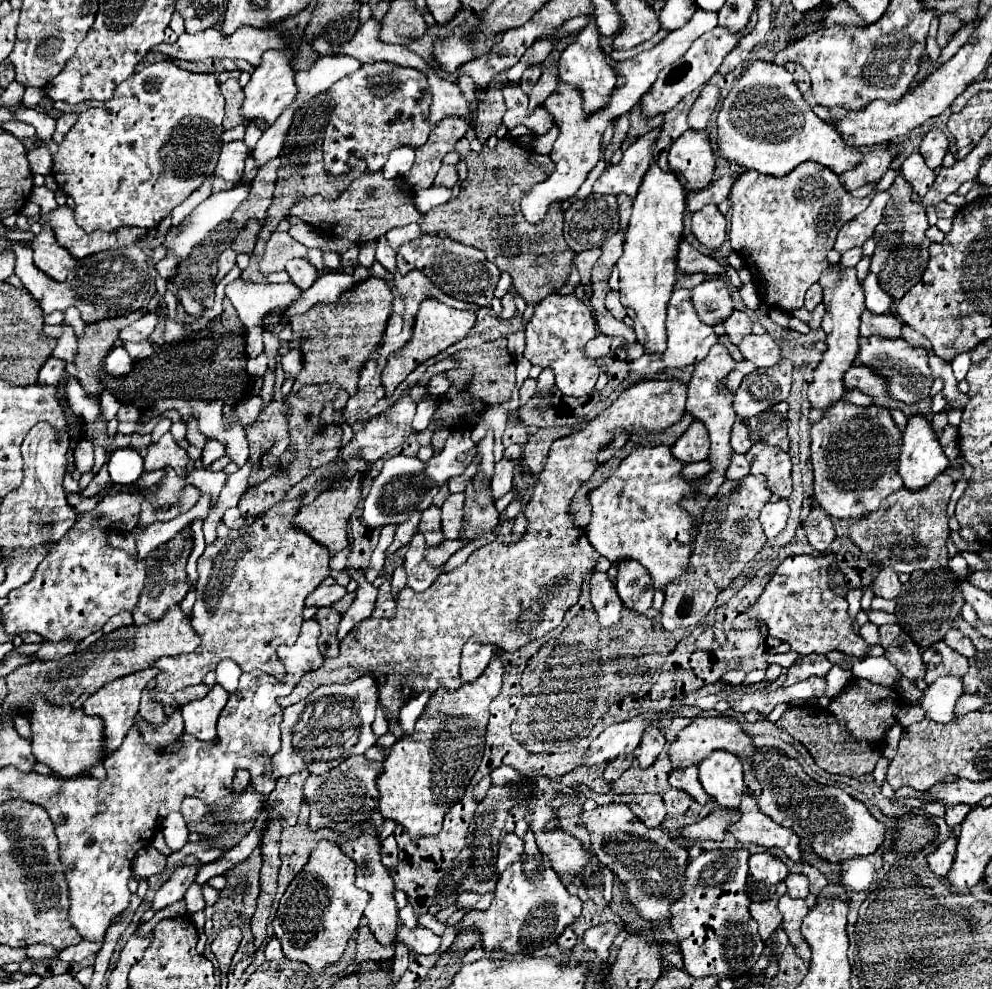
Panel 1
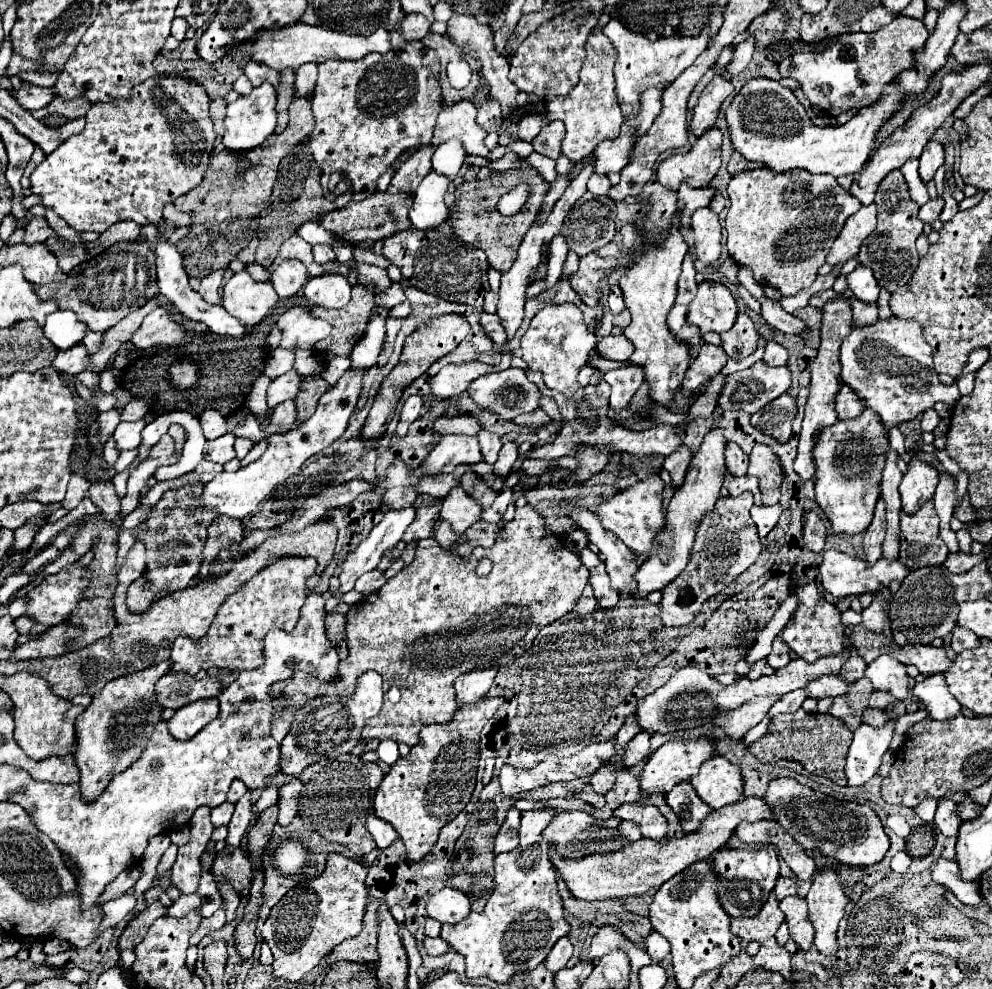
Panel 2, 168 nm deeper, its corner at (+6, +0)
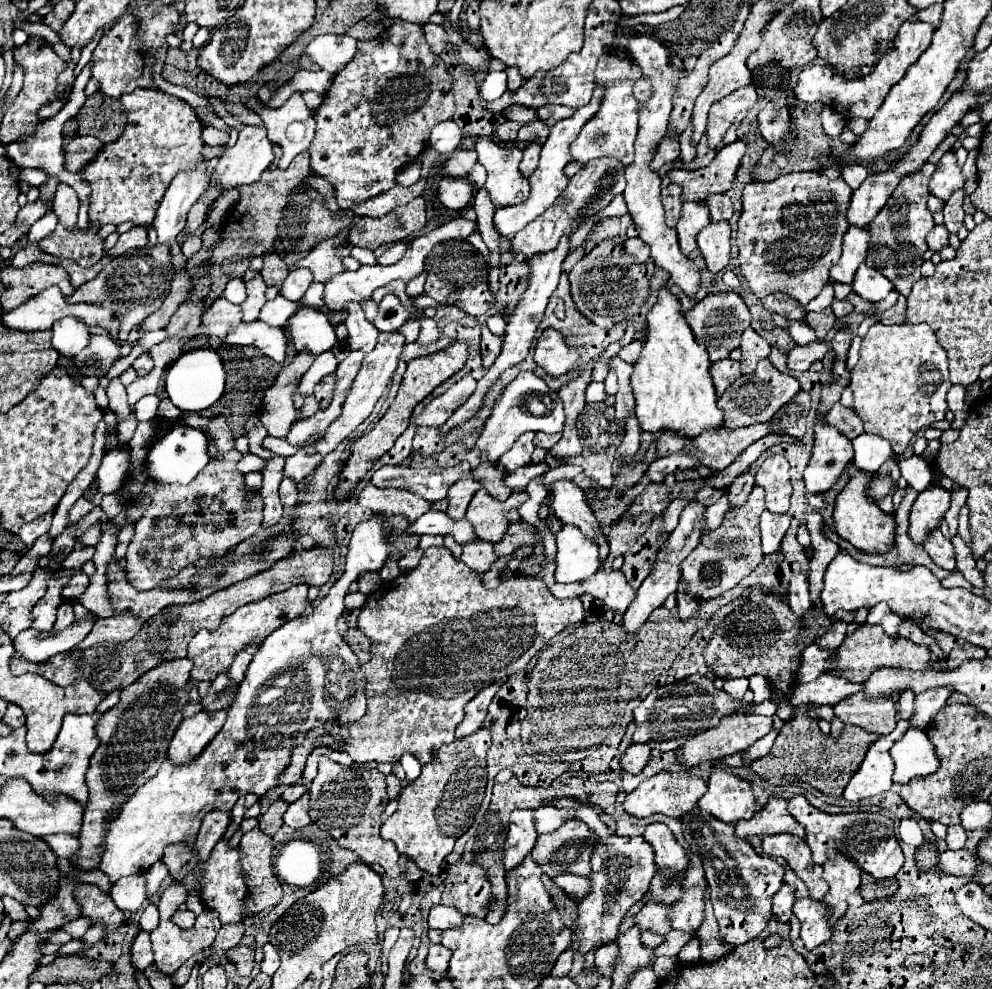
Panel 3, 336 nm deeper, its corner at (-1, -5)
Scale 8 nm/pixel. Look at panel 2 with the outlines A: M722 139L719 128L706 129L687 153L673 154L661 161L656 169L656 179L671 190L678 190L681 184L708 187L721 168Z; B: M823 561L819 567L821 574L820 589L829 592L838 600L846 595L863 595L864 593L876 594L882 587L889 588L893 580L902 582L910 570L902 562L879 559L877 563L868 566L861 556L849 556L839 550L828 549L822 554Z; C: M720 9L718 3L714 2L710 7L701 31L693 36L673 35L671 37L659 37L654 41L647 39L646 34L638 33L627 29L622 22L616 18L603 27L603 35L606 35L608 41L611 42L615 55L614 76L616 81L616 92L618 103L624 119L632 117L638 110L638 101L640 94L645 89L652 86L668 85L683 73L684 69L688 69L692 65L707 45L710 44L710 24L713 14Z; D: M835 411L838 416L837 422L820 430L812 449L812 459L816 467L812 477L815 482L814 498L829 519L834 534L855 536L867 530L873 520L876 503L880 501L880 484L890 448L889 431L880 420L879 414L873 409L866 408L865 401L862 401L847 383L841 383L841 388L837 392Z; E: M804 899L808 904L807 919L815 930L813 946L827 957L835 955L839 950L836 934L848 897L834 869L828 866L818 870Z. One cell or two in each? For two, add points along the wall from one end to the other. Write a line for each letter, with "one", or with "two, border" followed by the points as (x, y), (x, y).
A: one
B: one
C: one
D: two, border (866, 408), (851, 418), (838, 419)
E: one

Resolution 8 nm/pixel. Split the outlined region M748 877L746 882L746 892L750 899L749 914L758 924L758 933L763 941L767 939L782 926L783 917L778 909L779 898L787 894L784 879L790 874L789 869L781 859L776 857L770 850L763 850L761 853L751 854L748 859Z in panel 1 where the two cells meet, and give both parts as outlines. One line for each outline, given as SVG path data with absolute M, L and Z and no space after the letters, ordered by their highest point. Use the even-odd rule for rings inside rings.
M770 850L751 854L748 866L746 892L750 902L769 901L775 895L777 884L790 874L787 865Z
M784 882L777 884L776 887L775 895L769 901L749 904L749 914L758 924L758 933L763 943L766 943L767 939L782 926L783 917L778 909L778 901L780 897L787 894L787 890Z

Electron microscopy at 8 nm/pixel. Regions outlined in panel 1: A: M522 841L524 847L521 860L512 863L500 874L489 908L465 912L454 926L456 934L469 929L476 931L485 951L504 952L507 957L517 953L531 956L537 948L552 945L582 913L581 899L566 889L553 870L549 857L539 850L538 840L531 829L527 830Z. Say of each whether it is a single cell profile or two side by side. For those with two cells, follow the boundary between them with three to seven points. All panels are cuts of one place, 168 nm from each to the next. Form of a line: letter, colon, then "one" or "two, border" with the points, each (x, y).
A: one

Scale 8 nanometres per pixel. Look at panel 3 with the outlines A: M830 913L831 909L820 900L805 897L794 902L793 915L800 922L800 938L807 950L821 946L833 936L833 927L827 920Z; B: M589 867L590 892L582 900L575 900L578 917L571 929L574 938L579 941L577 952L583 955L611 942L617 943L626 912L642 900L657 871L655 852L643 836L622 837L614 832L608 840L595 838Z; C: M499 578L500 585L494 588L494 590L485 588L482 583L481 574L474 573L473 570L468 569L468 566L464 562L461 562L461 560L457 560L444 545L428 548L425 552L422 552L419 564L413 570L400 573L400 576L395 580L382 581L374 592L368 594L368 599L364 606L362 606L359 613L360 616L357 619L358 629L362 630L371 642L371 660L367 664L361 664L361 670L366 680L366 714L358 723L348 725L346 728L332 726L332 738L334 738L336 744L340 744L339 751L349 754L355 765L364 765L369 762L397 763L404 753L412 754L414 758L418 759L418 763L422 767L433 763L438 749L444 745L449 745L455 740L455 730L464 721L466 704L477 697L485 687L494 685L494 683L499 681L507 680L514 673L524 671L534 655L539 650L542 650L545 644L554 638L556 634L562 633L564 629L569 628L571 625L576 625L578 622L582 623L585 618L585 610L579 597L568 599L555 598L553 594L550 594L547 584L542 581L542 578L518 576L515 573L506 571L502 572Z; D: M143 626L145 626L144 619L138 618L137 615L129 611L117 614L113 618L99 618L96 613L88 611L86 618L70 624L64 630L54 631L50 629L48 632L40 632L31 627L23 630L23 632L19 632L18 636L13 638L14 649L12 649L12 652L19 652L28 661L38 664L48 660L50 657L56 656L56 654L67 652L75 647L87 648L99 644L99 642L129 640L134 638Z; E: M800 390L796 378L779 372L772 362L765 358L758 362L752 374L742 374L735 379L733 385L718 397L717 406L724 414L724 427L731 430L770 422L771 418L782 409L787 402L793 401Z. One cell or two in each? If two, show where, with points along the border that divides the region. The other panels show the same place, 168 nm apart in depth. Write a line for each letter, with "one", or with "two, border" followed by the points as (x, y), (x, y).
A: one
B: one
C: one
D: two, border (99, 618), (91, 630), (79, 642), (79, 646)
E: one

